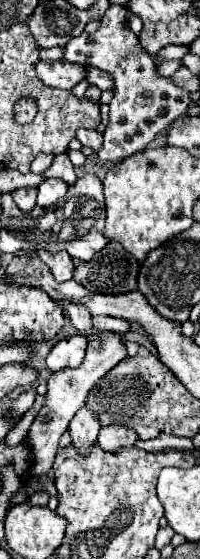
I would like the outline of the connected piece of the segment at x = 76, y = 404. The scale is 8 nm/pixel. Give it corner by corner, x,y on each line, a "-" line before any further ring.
96,332
88,336
88,348
86,348
86,358
78,368
64,368
54,372
48,378
48,392
46,392
46,402
40,408
26,440
32,448
32,456
34,456
34,466
32,466
32,476
44,476
54,462
56,450
58,450
58,442
60,436
68,430
68,424
72,420
72,416
82,408
90,388
94,388
94,384
106,374
110,372
120,360
124,360
126,354
126,346
124,346
124,336
116,334
116,332

